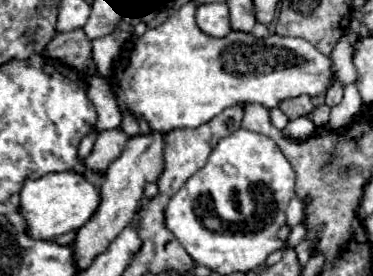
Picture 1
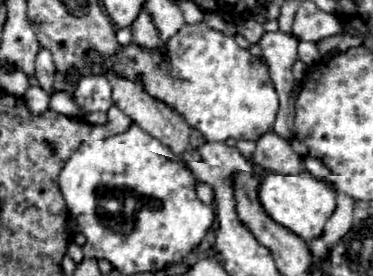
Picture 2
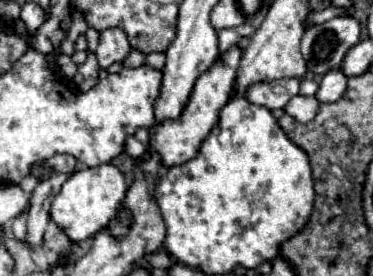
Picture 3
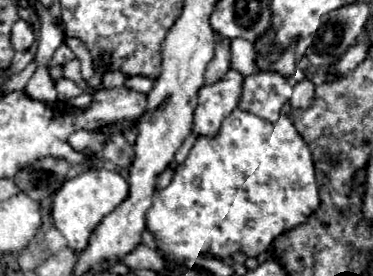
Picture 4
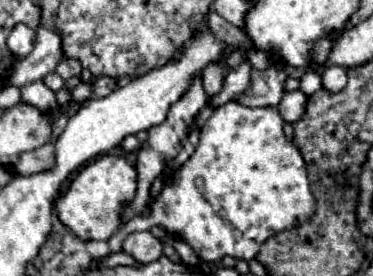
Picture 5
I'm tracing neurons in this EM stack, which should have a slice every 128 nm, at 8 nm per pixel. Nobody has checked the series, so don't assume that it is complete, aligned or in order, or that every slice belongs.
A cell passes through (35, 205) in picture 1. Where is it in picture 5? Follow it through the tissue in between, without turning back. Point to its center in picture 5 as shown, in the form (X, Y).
(94, 207)

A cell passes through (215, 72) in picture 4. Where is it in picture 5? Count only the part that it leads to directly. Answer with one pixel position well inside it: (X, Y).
(213, 77)

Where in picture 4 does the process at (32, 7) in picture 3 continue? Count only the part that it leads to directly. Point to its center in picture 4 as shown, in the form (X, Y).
(23, 35)

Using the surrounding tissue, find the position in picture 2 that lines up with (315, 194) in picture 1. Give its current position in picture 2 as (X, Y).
(49, 193)

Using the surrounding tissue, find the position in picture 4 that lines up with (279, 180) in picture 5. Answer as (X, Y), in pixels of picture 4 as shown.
(283, 171)

